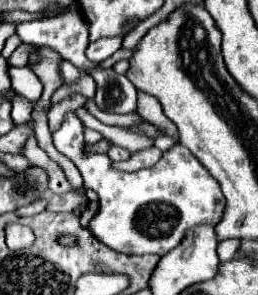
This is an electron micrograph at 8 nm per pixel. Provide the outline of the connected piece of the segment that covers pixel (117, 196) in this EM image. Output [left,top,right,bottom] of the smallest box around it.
[53,112,225,256]

